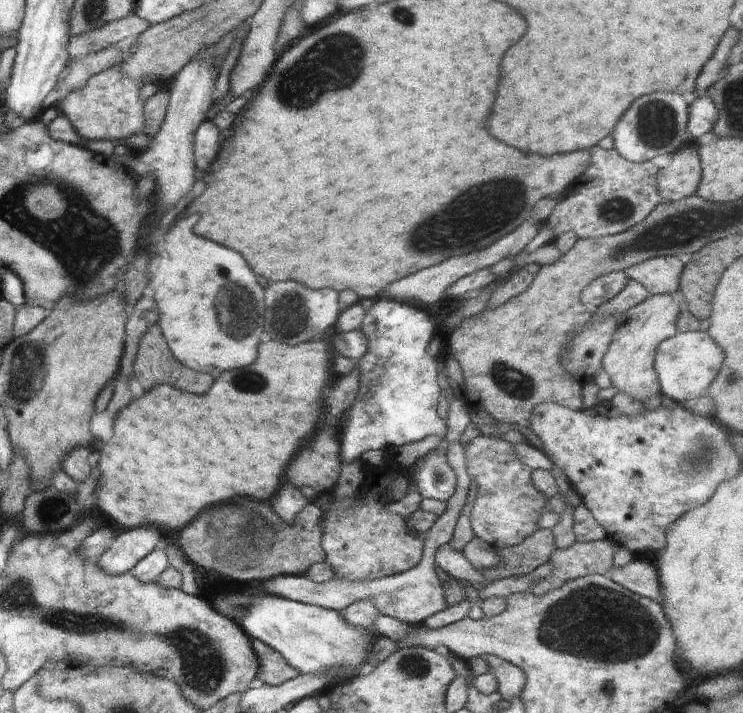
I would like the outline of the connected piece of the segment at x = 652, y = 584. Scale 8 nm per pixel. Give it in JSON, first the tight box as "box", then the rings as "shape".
{"box":[610,558,662,602],"shape":[[[634,558],[624,567],[612,569],[610,578],[634,594],[648,596],[648,598],[660,602],[662,596],[660,596],[660,582],[658,582],[656,570],[656,564]]]}

